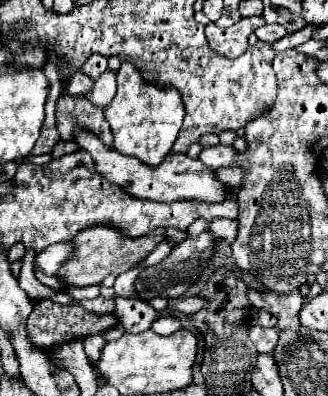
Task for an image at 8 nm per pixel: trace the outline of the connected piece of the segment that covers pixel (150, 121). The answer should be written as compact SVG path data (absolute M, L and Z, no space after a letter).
M121 63L117 71L117 95L105 109L105 119L111 123L115 137L115 149L123 155L137 157L139 161L157 167L161 159L171 151L177 133L183 123L183 101L173 87L157 87L137 75L137 69L129 63Z

